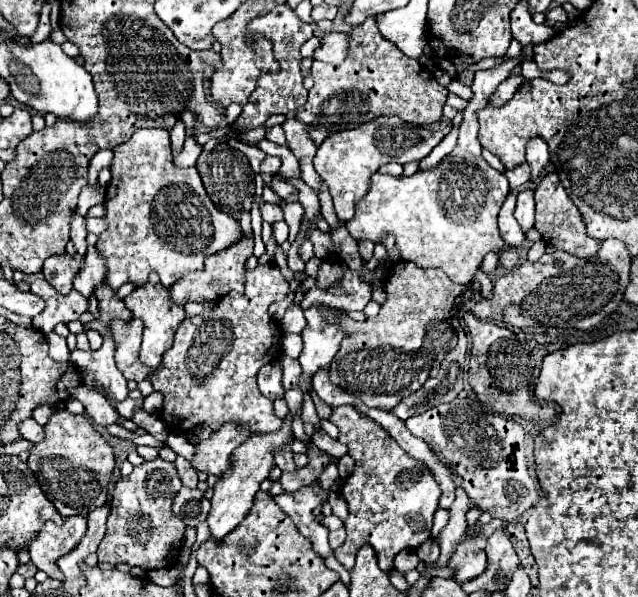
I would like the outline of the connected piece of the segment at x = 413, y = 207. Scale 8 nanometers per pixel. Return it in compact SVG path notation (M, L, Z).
M522 51L520 57L504 59L500 65L474 75L474 97L464 109L458 145L436 169L418 171L410 177L382 173L372 175L370 191L356 203L354 219L346 223L346 229L354 239L370 239L380 243L386 233L392 233L404 261L412 261L422 269L440 267L454 283L460 285L466 285L474 279L486 253L498 253L504 249L496 217L510 191L508 179L504 173L492 169L482 157L482 147L476 139L476 113L488 105L488 97L512 73L512 69L522 63L524 55L526 53Z

